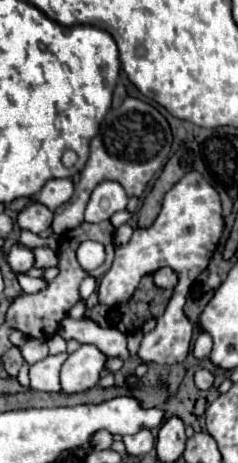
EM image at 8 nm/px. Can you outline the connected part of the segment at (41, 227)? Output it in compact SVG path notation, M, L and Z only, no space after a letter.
M35 201L35 203L27 205L19 213L17 223L19 223L21 229L29 229L33 233L41 233L41 231L45 231L53 223L53 211Z

